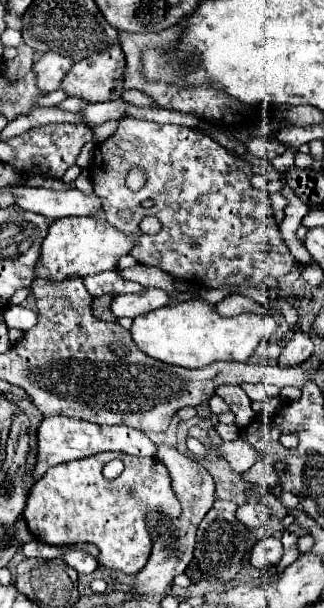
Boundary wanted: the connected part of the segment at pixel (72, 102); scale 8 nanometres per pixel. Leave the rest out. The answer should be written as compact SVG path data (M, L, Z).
M66 97L58 107L62 109L62 111L70 111L70 113L78 113L84 105L88 105L86 101L82 101L82 99L76 99L76 97Z

